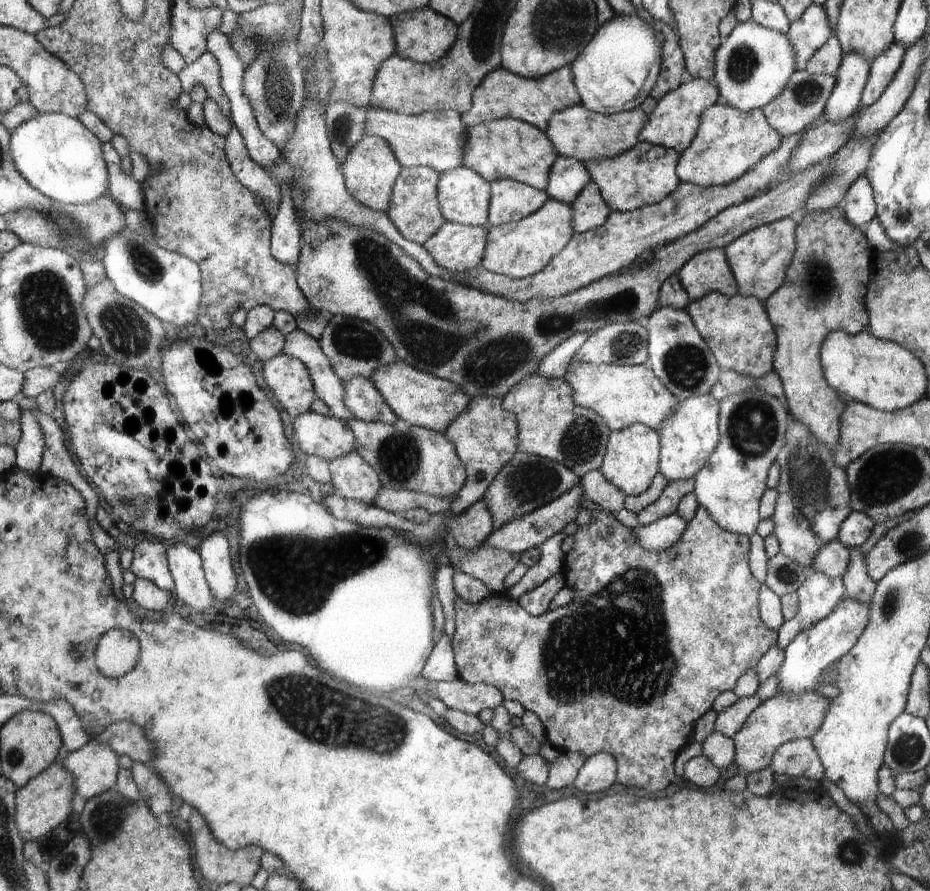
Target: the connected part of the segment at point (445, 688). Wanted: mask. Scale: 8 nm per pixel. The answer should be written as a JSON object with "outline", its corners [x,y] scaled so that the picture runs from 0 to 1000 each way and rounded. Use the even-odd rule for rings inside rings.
{"outline":[[[495,761],[486,765],[470,764],[467,781],[471,781],[484,796],[492,796],[506,802],[513,802],[520,796],[532,796],[542,788],[540,777],[532,770],[506,769]]]}

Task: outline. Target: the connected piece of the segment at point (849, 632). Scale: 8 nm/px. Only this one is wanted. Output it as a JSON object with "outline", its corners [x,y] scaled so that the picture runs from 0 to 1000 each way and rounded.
{"outline":[[[908,669],[901,680],[886,696],[875,699],[868,708],[860,709],[858,716],[844,727],[844,740],[837,755],[839,761],[839,774],[843,777],[877,776],[877,763],[882,761],[882,754],[896,746],[908,735],[915,731],[925,714],[932,705],[934,680],[925,678],[923,673]]]}

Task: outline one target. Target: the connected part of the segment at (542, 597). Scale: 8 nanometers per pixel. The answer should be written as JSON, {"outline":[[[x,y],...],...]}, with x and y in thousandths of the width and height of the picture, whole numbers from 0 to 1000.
{"outline":[[[598,643],[596,646],[591,646],[585,655],[562,667],[556,675],[568,689],[581,691],[589,682],[592,682],[596,668],[609,655],[612,655],[612,653],[608,650],[606,643]]]}

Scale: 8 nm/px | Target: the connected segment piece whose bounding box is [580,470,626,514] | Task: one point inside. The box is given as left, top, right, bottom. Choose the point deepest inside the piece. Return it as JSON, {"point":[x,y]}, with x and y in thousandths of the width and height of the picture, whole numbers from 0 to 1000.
{"point":[641,548]}

